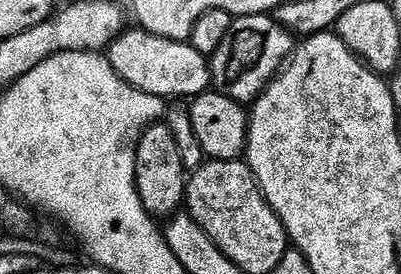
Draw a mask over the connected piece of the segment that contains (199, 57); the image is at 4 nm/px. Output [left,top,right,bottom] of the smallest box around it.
[106,29,212,101]

